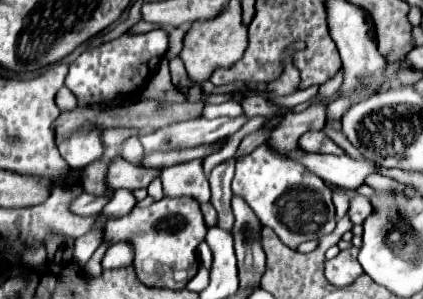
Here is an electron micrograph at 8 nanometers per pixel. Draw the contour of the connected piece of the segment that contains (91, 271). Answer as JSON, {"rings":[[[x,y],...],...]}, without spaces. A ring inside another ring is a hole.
{"rings":[[[102,243],[95,253],[93,253],[91,259],[89,259],[89,263],[85,265],[85,275],[89,277],[89,279],[95,279],[95,277],[99,277],[101,275],[101,257],[103,257],[103,253],[109,248],[108,243]]]}

